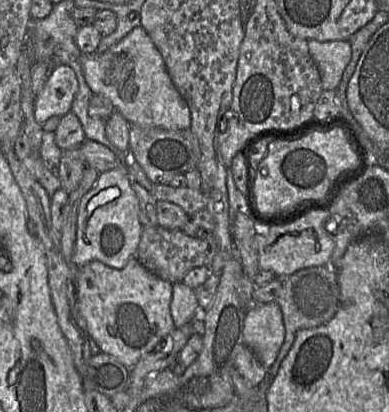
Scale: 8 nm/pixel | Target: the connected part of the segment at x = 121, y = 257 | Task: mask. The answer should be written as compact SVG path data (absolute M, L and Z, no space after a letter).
M126 154L124 159L117 158L121 164L114 169L99 172L97 181L81 199L72 254L72 261L78 267L96 260L109 267L122 269L136 255L143 228L139 201L127 172Z

